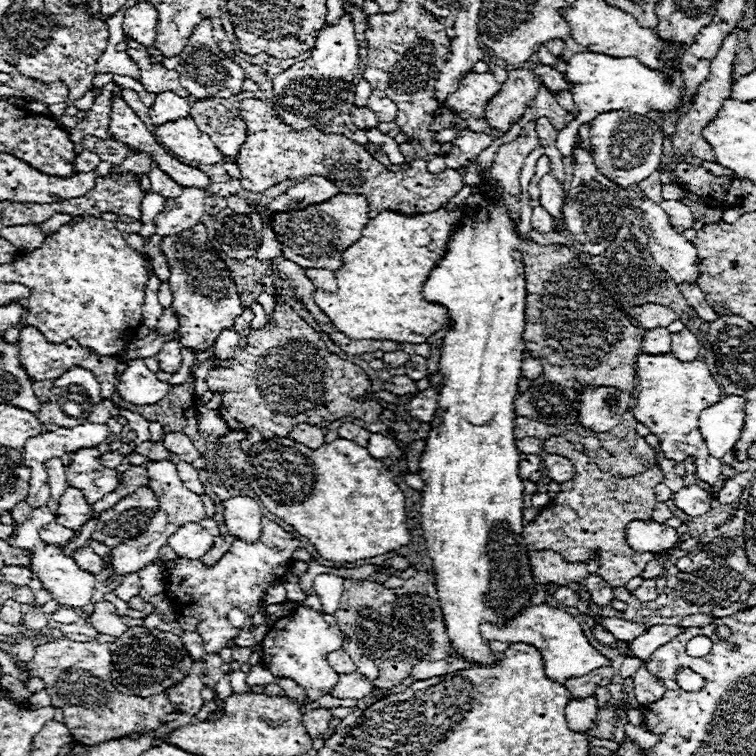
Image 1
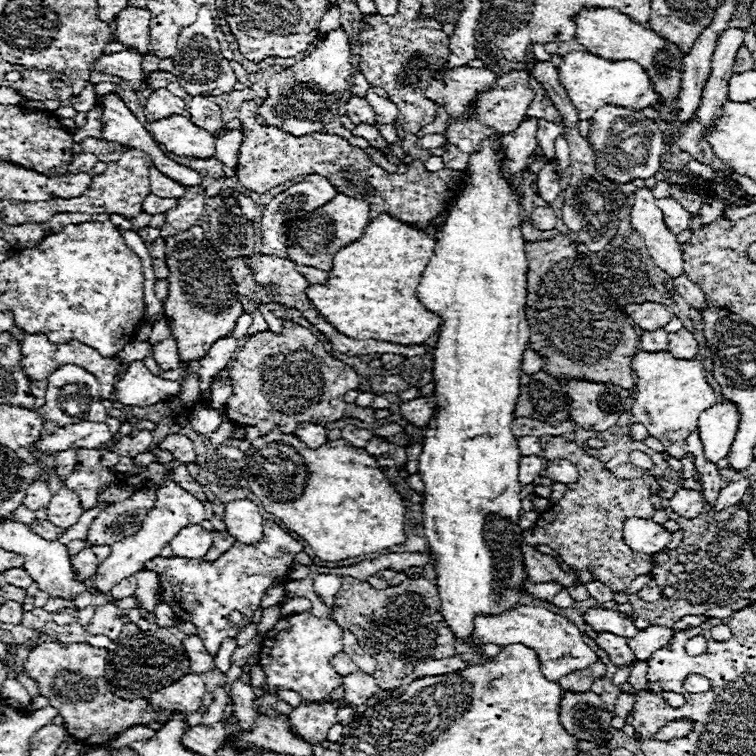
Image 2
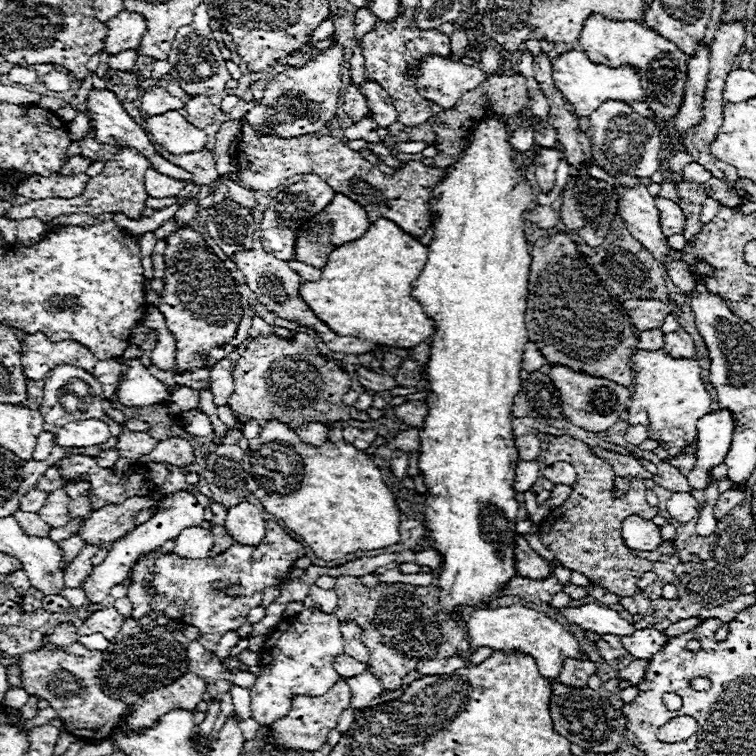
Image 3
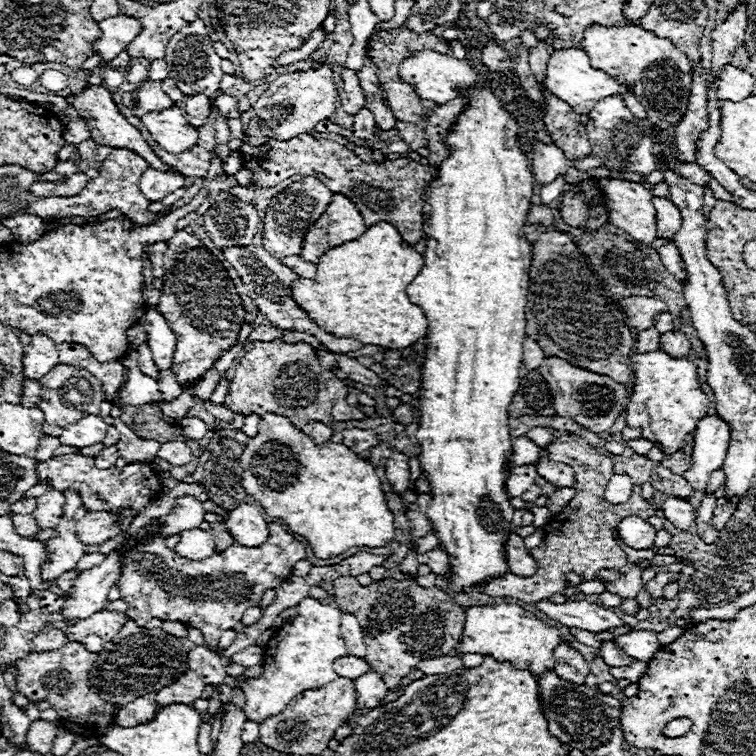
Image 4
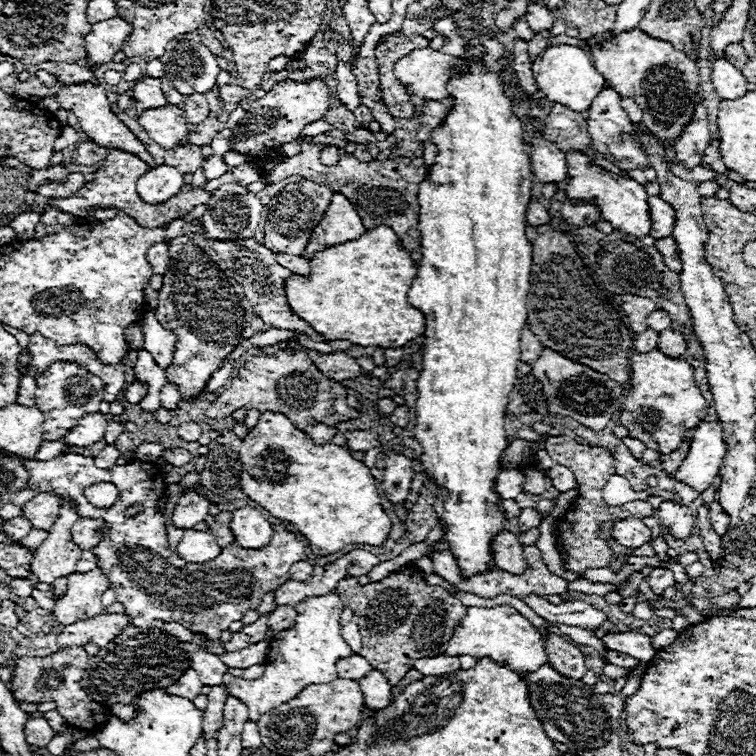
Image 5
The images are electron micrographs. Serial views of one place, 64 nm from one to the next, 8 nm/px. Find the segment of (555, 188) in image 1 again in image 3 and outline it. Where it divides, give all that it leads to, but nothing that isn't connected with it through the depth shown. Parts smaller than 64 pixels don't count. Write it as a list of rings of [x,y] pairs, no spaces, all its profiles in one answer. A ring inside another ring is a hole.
[[[536,148],[534,150],[534,174],[536,174],[536,182],[538,186],[548,192],[552,186],[554,186],[554,174],[556,174],[556,168],[560,164],[560,152],[556,148]]]

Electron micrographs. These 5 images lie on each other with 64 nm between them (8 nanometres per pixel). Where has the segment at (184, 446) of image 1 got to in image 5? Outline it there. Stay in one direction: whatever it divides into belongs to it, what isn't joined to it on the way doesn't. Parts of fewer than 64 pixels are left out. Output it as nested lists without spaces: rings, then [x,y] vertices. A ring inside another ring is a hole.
[[[168,448],[168,450],[164,450],[162,458],[164,458],[168,464],[172,464],[172,466],[184,466],[184,464],[188,464],[188,462],[192,460],[190,452],[184,450],[184,448]]]

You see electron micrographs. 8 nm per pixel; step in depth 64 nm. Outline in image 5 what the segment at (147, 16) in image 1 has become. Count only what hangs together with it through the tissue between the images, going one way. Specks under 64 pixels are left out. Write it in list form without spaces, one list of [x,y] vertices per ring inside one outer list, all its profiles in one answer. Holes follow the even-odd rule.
[[[110,18],[98,24],[92,24],[92,32],[86,34],[86,60],[90,68],[98,68],[114,58],[122,48],[124,38],[130,34],[132,26],[122,18]]]

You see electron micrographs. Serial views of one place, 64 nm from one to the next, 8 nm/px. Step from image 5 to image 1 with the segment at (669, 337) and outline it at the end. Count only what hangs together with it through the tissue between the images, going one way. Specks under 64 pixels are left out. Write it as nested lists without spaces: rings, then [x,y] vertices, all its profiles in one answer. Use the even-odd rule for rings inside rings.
[[[682,330],[678,334],[672,334],[670,352],[676,358],[682,358],[684,362],[696,360],[698,358],[698,350],[700,350],[700,342],[696,340],[696,336],[690,330]]]

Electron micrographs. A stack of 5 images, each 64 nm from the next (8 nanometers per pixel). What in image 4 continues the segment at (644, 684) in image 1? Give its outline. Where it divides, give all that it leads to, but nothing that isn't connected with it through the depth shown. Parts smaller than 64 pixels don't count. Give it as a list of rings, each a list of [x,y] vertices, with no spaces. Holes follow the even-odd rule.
[[[636,660],[636,662],[630,664],[630,666],[620,666],[620,668],[612,666],[612,668],[610,668],[610,674],[612,674],[616,680],[628,678],[630,682],[638,682],[638,680],[642,678],[642,674],[646,672],[646,668],[648,668],[646,662],[638,662],[638,660]]]

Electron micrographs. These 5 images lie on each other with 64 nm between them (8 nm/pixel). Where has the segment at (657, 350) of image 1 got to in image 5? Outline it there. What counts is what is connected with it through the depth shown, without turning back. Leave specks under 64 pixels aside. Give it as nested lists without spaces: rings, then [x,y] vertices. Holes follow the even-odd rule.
[[[646,328],[642,334],[634,334],[634,350],[654,350],[658,346],[658,332]]]

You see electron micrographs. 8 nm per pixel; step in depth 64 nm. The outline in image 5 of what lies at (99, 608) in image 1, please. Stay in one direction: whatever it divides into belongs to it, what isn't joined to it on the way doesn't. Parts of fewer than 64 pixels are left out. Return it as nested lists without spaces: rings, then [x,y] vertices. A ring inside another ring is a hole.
[[[102,614],[102,618],[90,618],[86,622],[76,622],[58,634],[58,646],[86,646],[88,642],[104,648],[130,624],[126,614]]]

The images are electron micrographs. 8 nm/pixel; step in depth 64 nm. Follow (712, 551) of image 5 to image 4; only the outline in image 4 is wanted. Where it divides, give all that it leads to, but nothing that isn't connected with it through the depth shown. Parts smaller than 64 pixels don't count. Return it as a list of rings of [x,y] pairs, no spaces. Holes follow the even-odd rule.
[[[704,496],[700,508],[696,510],[696,530],[698,530],[700,538],[706,544],[716,542],[716,538],[718,538],[718,532],[712,526],[712,510],[714,510],[714,506],[716,506],[716,498],[714,496]]]

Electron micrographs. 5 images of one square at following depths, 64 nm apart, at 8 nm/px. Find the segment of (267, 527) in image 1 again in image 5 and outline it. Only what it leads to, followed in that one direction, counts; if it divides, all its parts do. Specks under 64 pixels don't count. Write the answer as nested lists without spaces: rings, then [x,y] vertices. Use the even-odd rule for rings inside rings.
[[[66,454],[48,462],[20,458],[20,462],[30,470],[26,488],[50,492],[58,496],[60,502],[72,502],[82,518],[102,518],[108,524],[108,534],[92,552],[100,558],[98,568],[108,576],[108,588],[114,590],[116,602],[124,606],[132,626],[150,628],[154,620],[178,622],[194,634],[218,640],[220,632],[228,630],[234,620],[242,620],[246,610],[256,610],[264,594],[288,582],[288,570],[294,562],[306,560],[304,544],[282,524],[274,526],[274,536],[264,548],[250,550],[232,542],[222,548],[218,558],[206,564],[180,560],[176,550],[168,544],[164,514],[158,512],[158,500],[166,492],[166,482],[158,464],[134,460],[124,466],[102,470],[94,466],[94,458],[82,454]],[[96,482],[112,482],[120,488],[122,496],[112,508],[96,508],[84,498],[84,488]],[[132,502],[142,502],[144,512],[136,518],[126,518],[124,510]]]

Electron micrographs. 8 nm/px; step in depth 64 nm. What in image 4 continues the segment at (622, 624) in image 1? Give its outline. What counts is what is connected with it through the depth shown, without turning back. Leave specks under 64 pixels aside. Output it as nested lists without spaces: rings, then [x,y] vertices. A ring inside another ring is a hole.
[[[540,600],[534,604],[534,608],[564,626],[574,626],[574,628],[588,630],[594,634],[604,632],[614,626],[622,626],[622,620],[614,612],[602,606],[590,604],[586,600],[564,602],[564,604],[552,604],[548,600]]]

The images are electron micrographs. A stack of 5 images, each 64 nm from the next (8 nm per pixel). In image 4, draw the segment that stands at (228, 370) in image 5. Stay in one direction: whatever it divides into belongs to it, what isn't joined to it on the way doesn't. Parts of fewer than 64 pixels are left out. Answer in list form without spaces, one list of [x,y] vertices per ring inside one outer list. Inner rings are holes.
[[[210,370],[210,372],[206,372],[202,376],[202,380],[198,380],[194,386],[188,386],[188,388],[190,388],[190,392],[194,396],[198,396],[202,400],[208,400],[212,396],[212,392],[216,390],[216,386],[218,386],[220,380],[222,380],[222,376],[218,372],[214,372],[214,370]]]

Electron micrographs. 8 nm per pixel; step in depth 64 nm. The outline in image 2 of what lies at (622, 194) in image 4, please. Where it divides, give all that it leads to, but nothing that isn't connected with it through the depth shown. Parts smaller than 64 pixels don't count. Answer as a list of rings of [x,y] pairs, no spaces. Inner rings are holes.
[[[638,188],[634,192],[634,206],[630,208],[630,224],[644,238],[644,244],[670,276],[678,276],[684,272],[682,246],[678,246],[676,236],[668,232],[662,212],[656,206],[656,198],[648,188]]]

